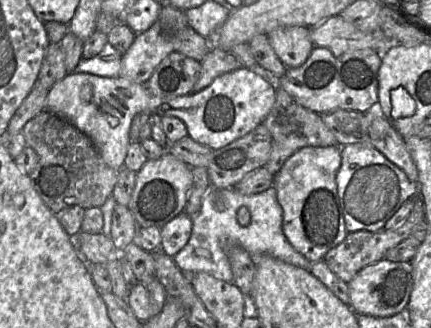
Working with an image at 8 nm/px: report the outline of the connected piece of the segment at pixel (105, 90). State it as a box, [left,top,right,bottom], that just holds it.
[45,67,277,171]

